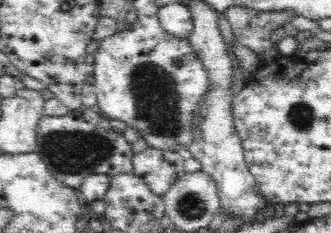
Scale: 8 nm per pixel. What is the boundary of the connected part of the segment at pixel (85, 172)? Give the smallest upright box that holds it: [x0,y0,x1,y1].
[33,106,133,188]

